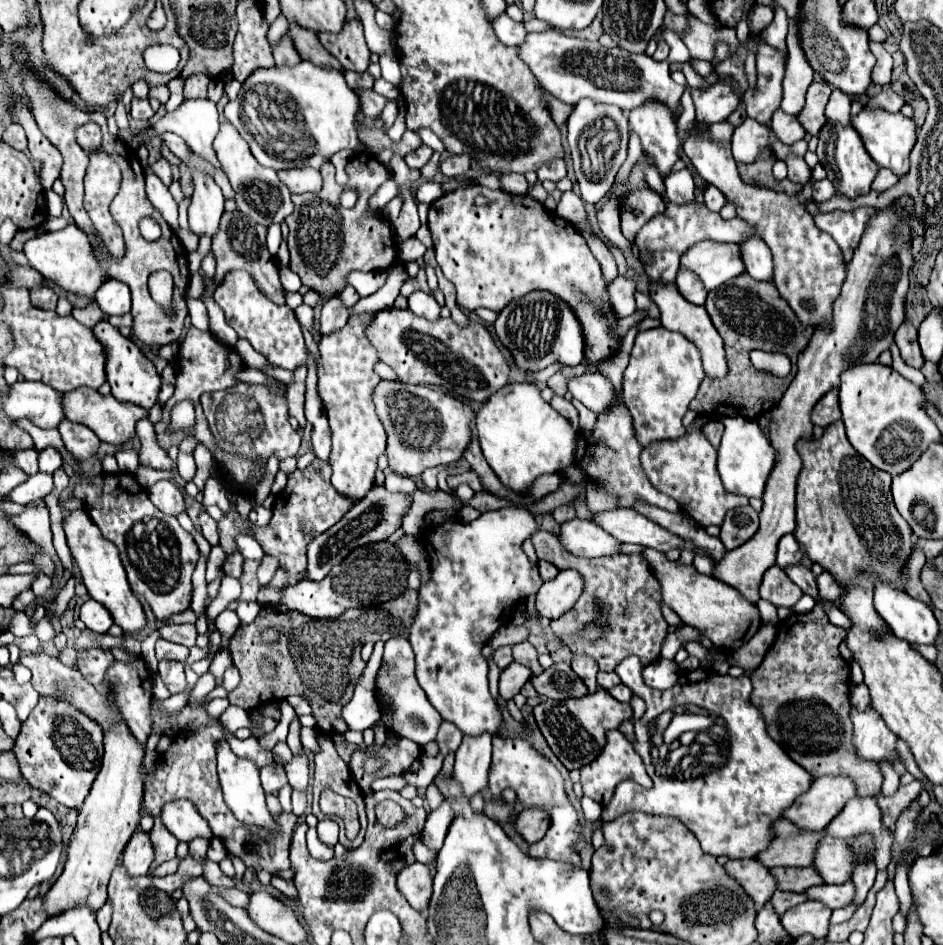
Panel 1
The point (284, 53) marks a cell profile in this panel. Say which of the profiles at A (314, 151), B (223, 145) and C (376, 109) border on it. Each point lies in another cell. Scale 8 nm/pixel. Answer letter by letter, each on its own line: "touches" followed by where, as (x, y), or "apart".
A: touches (287, 66)
B: apart
C: apart

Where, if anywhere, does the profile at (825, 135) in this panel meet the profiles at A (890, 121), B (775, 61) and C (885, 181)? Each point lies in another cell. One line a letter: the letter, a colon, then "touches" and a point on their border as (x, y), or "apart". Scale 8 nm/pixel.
A: touches (864, 145)
B: apart
C: touches (874, 177)

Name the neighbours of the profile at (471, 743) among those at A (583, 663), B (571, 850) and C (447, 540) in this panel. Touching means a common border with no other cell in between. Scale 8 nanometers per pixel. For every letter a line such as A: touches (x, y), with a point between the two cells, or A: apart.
A: apart
B: touches (490, 763)
C: touches (479, 734)

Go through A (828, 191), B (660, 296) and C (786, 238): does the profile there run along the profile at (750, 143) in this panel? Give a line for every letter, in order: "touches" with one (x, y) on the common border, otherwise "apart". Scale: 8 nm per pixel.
A: apart
B: apart
C: touches (730, 146)

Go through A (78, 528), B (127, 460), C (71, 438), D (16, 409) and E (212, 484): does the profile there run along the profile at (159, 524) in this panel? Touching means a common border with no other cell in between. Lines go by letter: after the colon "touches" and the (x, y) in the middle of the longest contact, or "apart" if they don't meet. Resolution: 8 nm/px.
A: touches (117, 549)
B: touches (127, 472)
C: touches (66, 447)
D: touches (35, 423)
E: apart

